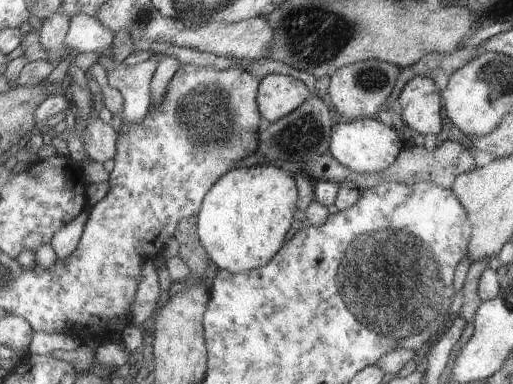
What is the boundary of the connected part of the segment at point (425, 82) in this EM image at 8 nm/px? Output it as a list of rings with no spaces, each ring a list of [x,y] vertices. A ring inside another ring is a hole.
[[[412,76],[404,84],[402,94],[398,96],[402,106],[402,120],[410,130],[420,134],[440,134],[442,124],[442,92],[438,92],[432,76]]]

